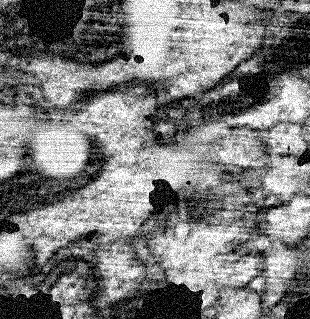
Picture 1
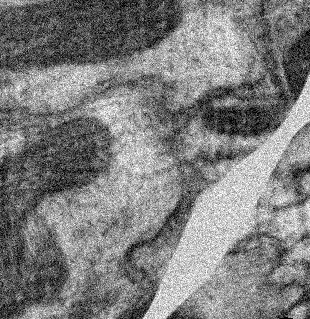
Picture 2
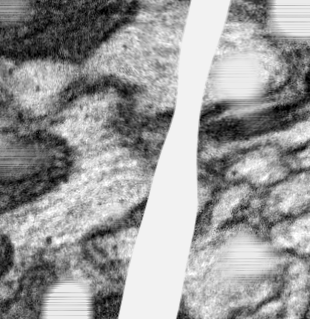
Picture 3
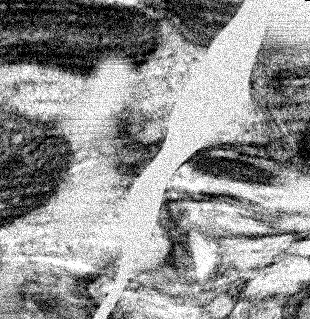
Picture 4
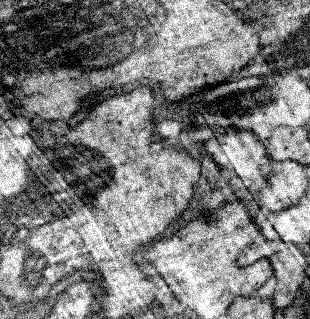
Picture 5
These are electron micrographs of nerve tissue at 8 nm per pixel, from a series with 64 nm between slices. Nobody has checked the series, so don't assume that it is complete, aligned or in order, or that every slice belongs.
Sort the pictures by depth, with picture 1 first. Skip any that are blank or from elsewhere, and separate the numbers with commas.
1, 5, 3, 2, 4

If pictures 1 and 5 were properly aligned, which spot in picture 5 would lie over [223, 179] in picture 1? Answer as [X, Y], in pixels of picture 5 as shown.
[234, 184]

